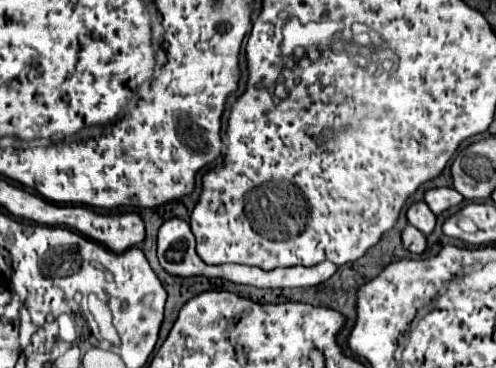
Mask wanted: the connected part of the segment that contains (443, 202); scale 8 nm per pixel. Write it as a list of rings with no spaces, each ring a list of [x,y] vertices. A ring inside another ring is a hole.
[[[447,186],[431,188],[425,192],[425,202],[433,210],[433,214],[441,214],[443,210],[457,206],[461,200],[463,200],[463,196],[455,188],[447,188]]]

